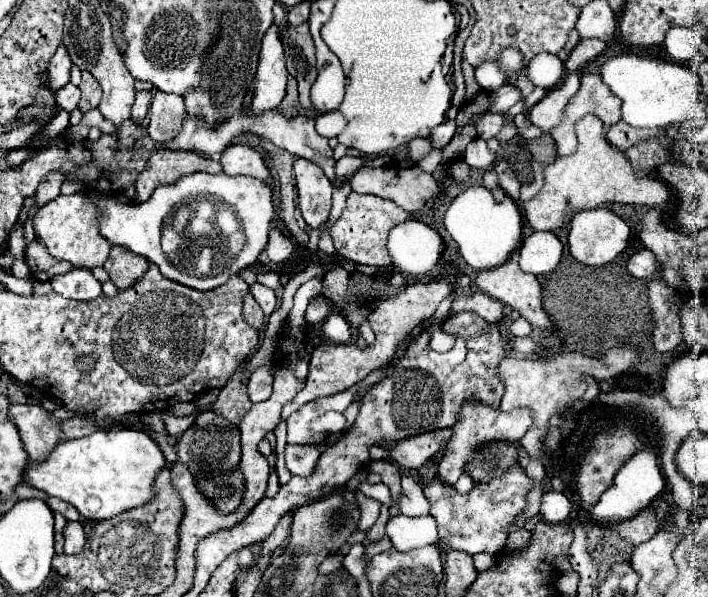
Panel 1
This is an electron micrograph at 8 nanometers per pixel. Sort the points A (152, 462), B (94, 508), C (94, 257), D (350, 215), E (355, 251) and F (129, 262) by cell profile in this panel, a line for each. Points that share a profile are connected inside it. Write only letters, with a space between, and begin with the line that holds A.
A B
C
D E
F

